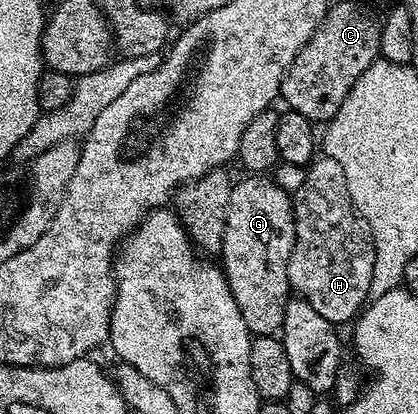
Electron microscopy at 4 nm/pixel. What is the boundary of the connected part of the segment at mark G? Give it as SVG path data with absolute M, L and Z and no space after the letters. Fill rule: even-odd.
M244 176L244 178L235 183L232 187L232 195L230 196L230 212L226 216L226 232L224 233L224 243L220 249L219 257L224 258L222 261L222 269L226 280L230 284L230 290L234 292L234 298L238 300L238 310L242 312L242 320L246 320L246 328L253 336L276 336L283 331L284 317L286 316L286 304L290 297L290 287L288 285L288 265L290 264L290 256L294 252L294 244L296 243L296 207L294 198L289 191L283 190L272 176Z

